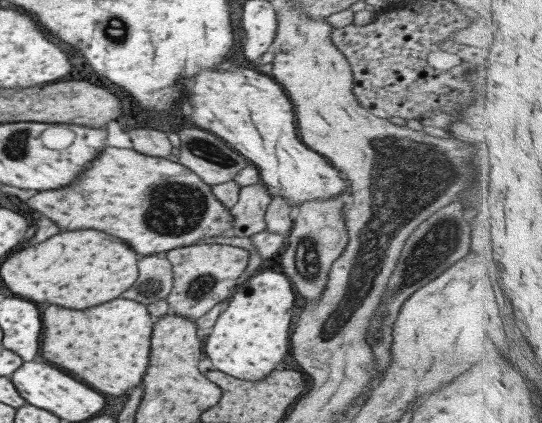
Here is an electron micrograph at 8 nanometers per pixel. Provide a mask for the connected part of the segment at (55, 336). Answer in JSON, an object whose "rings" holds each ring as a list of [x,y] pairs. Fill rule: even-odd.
{"rings":[[[113,299],[99,307],[91,307],[85,311],[69,311],[59,305],[51,305],[43,311],[43,357],[71,373],[79,379],[89,383],[93,389],[109,393],[109,395],[123,395],[131,387],[137,387],[145,375],[149,365],[149,343],[151,343],[153,323],[147,313],[147,307],[137,301],[129,299]]]}

